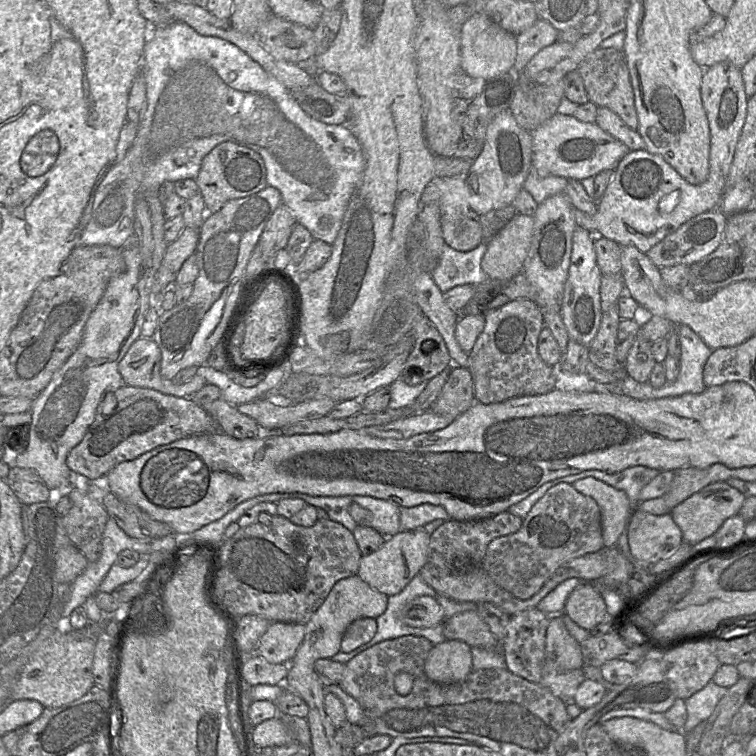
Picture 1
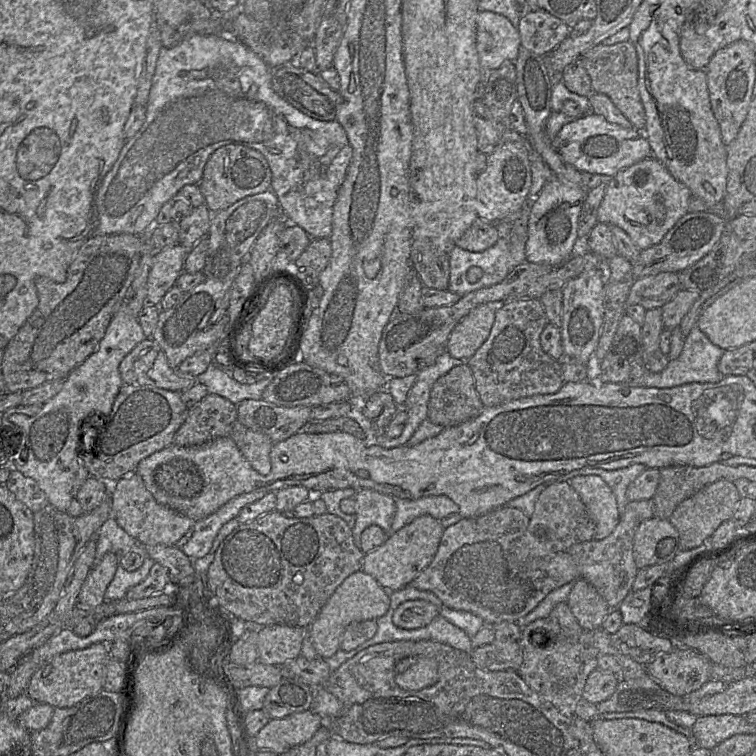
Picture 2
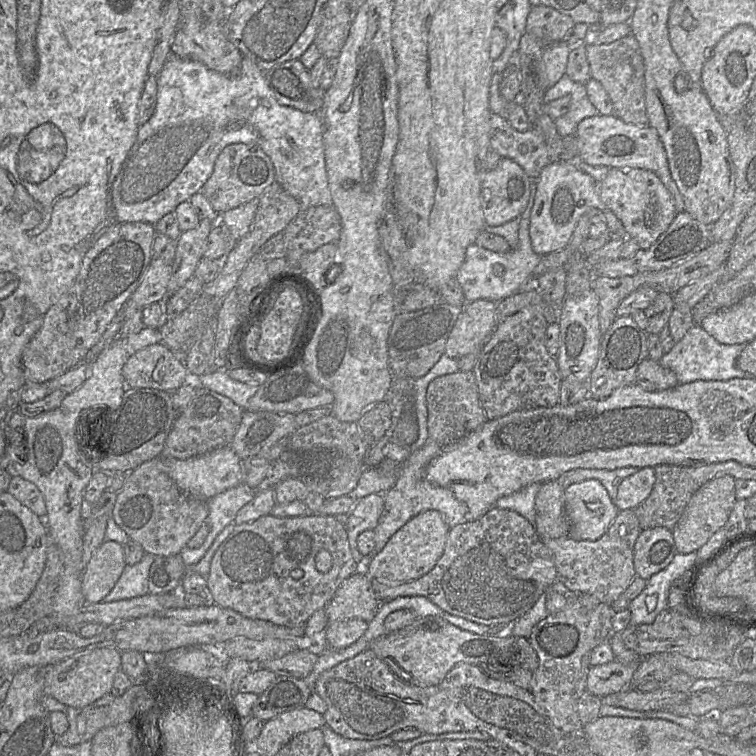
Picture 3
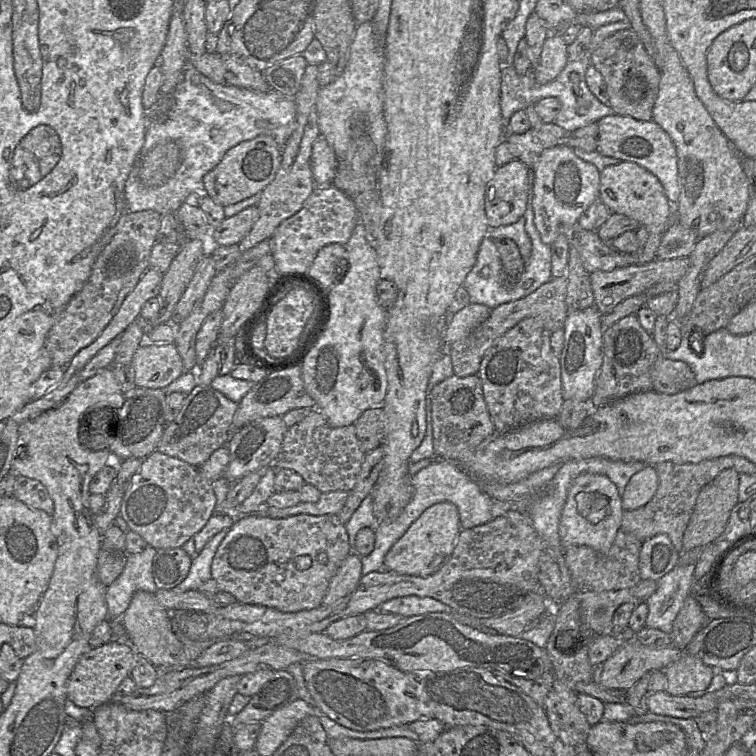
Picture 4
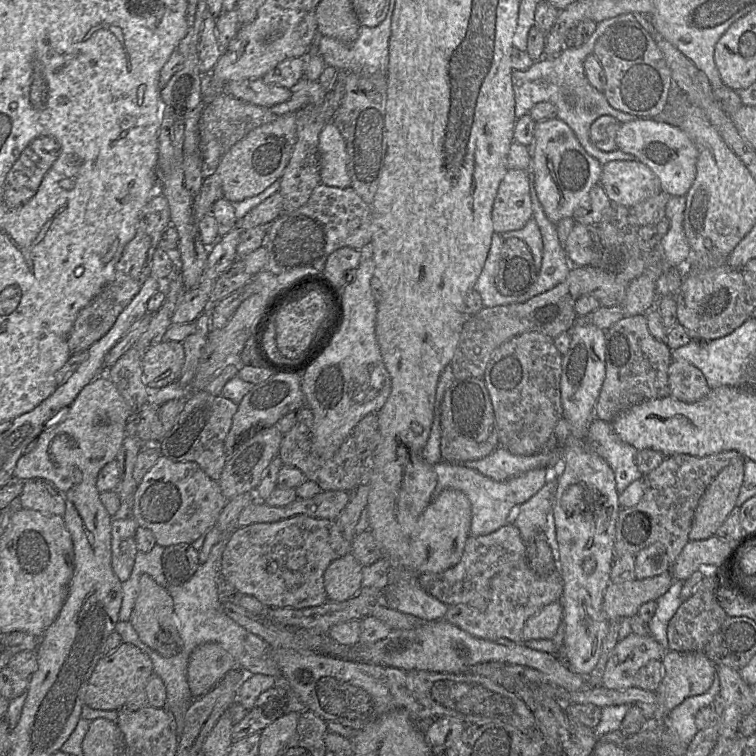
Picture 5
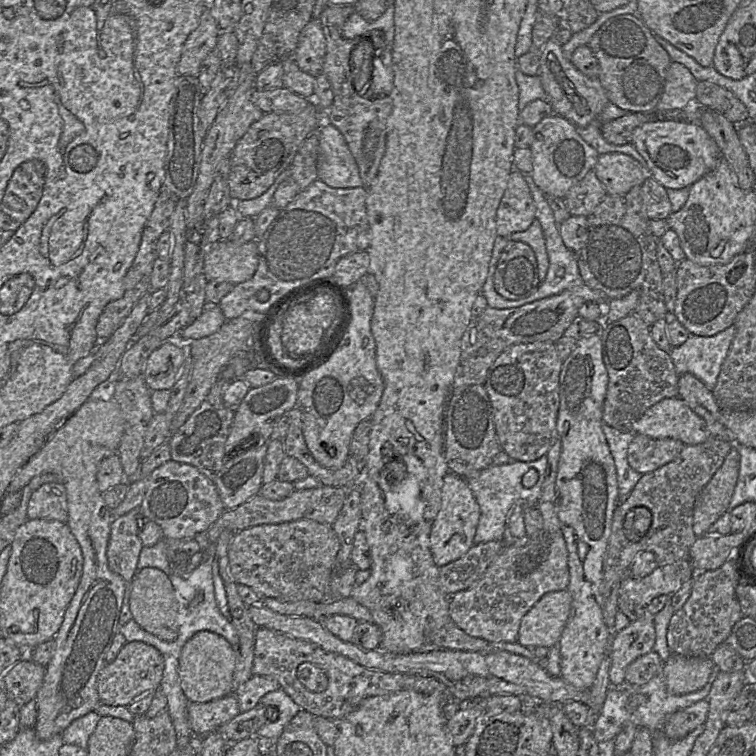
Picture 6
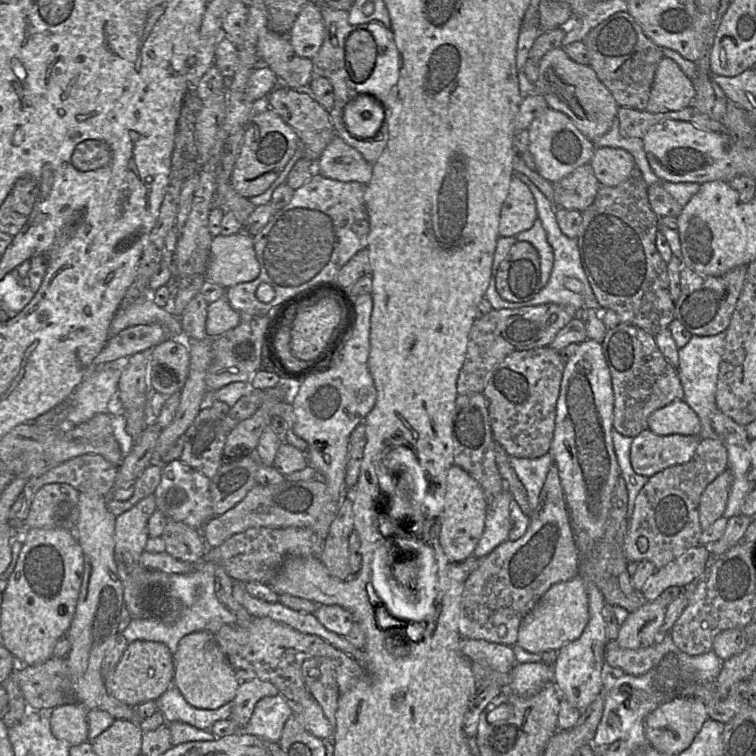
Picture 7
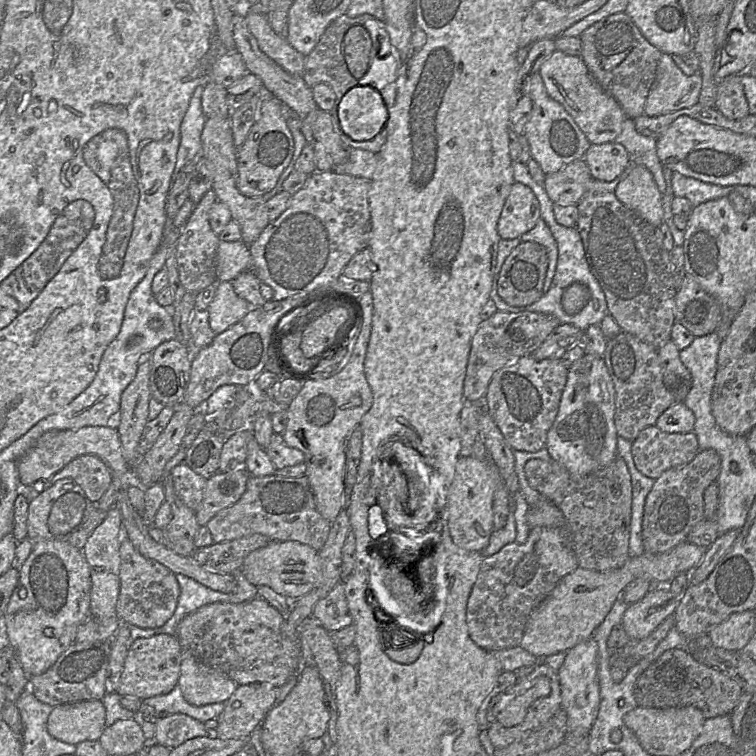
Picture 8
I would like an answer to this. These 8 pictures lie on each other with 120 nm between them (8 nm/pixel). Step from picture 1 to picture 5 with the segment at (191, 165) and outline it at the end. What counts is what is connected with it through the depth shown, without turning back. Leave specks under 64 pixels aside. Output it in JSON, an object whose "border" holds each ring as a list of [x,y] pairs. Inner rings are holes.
{"border":[[[226,92],[222,93],[203,106],[199,122],[200,149],[203,151],[208,143],[218,142],[225,151],[228,151],[251,130],[271,122],[275,118],[276,115],[272,113],[270,108],[242,101]]]}

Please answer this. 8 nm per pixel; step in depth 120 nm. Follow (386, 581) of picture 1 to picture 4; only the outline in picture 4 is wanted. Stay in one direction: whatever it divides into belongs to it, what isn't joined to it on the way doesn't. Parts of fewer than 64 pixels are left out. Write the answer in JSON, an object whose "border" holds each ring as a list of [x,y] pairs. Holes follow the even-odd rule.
{"border":[[[440,502],[427,508],[390,548],[384,559],[384,569],[412,576],[435,573],[450,559],[461,531],[459,512],[451,502]]]}

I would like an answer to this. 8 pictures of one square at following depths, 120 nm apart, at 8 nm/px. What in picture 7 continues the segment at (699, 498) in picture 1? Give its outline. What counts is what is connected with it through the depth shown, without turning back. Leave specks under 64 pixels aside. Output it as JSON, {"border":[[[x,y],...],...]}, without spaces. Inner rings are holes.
{"border":[[[726,469],[702,492],[698,506],[702,530],[708,529],[717,519],[723,517],[732,482],[733,475],[730,469]]]}

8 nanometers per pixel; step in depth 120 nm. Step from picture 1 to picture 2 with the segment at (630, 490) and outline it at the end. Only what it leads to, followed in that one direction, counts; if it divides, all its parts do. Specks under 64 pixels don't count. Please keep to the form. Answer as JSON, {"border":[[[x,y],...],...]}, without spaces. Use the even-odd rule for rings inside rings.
{"border":[[[633,464],[618,470],[604,470],[601,468],[581,468],[562,476],[562,482],[568,482],[577,476],[597,475],[601,477],[613,491],[619,510],[619,518],[629,503],[627,489],[629,485],[642,474],[647,467],[643,464]]]}

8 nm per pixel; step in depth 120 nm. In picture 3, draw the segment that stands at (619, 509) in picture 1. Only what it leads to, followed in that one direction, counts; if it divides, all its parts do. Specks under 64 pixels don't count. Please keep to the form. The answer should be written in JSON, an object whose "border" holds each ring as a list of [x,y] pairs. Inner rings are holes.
{"border":[[[596,479],[567,487],[564,502],[570,523],[569,537],[575,540],[600,539],[619,513],[607,490]]]}

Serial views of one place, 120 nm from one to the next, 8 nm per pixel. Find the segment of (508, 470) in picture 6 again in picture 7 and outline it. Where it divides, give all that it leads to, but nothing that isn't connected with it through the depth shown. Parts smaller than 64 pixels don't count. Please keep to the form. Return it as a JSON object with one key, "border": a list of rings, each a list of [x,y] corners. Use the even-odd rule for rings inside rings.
{"border":[[[550,453],[536,459],[509,456],[509,462],[525,487],[529,506],[534,511],[538,505],[547,474],[554,464],[553,457]],[[504,489],[487,507],[484,532],[473,552],[478,559],[490,554],[500,544],[509,540],[511,530],[511,504],[513,496]]]}

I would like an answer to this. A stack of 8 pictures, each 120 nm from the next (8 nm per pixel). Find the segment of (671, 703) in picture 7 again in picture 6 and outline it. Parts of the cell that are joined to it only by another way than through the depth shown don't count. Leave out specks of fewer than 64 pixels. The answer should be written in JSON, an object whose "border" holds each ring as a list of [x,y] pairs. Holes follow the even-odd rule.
{"border":[[[707,699],[669,715],[663,725],[664,735],[674,741],[685,738],[700,725],[704,725],[709,711]]]}

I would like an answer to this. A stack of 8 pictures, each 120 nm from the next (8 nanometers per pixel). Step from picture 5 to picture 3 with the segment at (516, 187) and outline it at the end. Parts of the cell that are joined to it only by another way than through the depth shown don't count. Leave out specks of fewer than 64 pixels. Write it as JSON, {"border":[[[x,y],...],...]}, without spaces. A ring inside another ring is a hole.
{"border":[[[501,158],[494,169],[485,172],[481,182],[480,202],[486,226],[499,226],[522,215],[528,204],[531,180],[524,170],[509,158]]]}

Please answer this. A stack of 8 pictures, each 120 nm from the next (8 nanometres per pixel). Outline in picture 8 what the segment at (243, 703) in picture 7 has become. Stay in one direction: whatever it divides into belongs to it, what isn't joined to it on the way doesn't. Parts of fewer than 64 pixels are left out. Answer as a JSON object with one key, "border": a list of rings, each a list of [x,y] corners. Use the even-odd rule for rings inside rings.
{"border":[[[268,683],[238,685],[217,717],[216,736],[247,740],[276,703],[277,688]]]}

